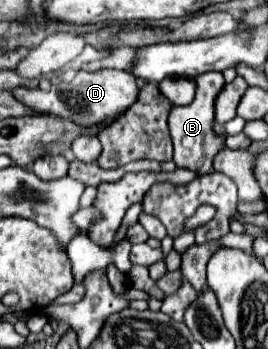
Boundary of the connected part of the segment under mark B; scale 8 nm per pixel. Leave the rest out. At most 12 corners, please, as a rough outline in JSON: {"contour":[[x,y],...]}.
{"contour":[[221,71],[195,79],[193,103],[169,115],[173,161],[213,171],[223,137],[213,133]]}

